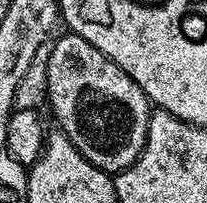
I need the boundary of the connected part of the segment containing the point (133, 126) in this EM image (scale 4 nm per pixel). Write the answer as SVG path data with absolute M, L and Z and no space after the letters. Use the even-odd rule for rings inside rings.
M67 31L55 39L48 63L46 104L51 104L58 132L64 133L93 163L112 175L127 169L141 155L153 106L147 96L93 43Z

